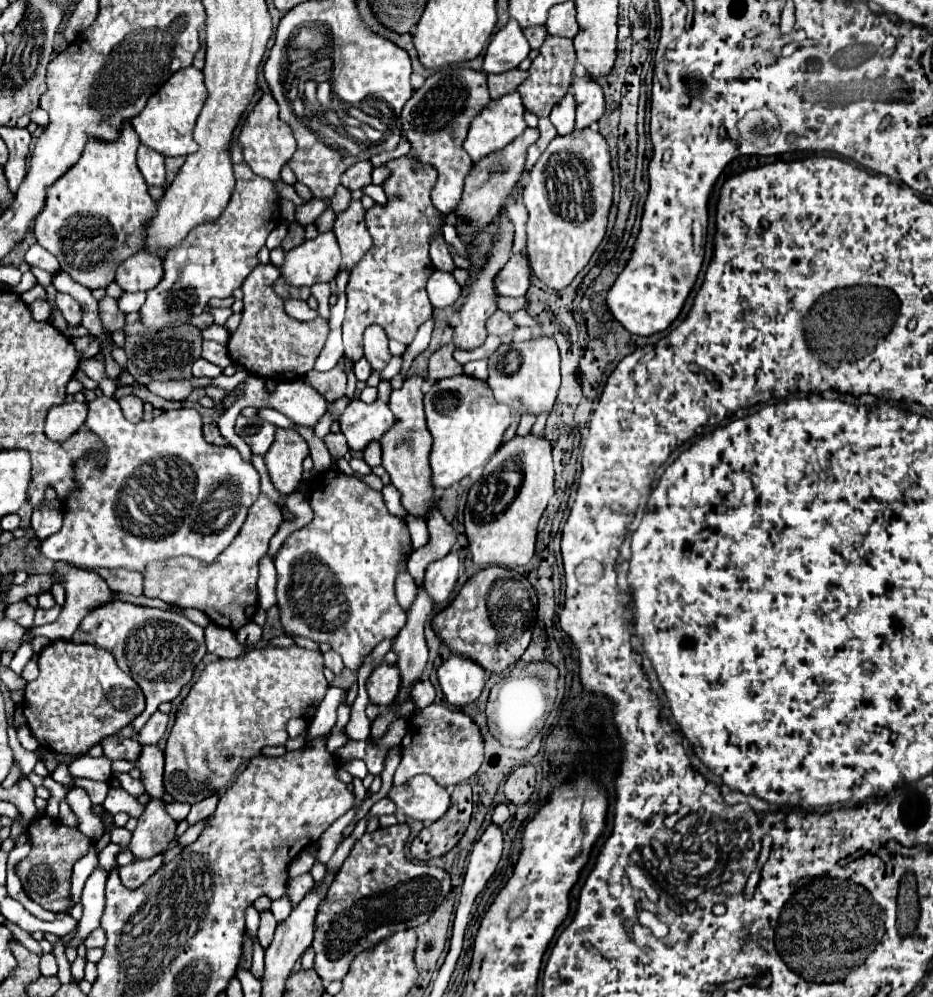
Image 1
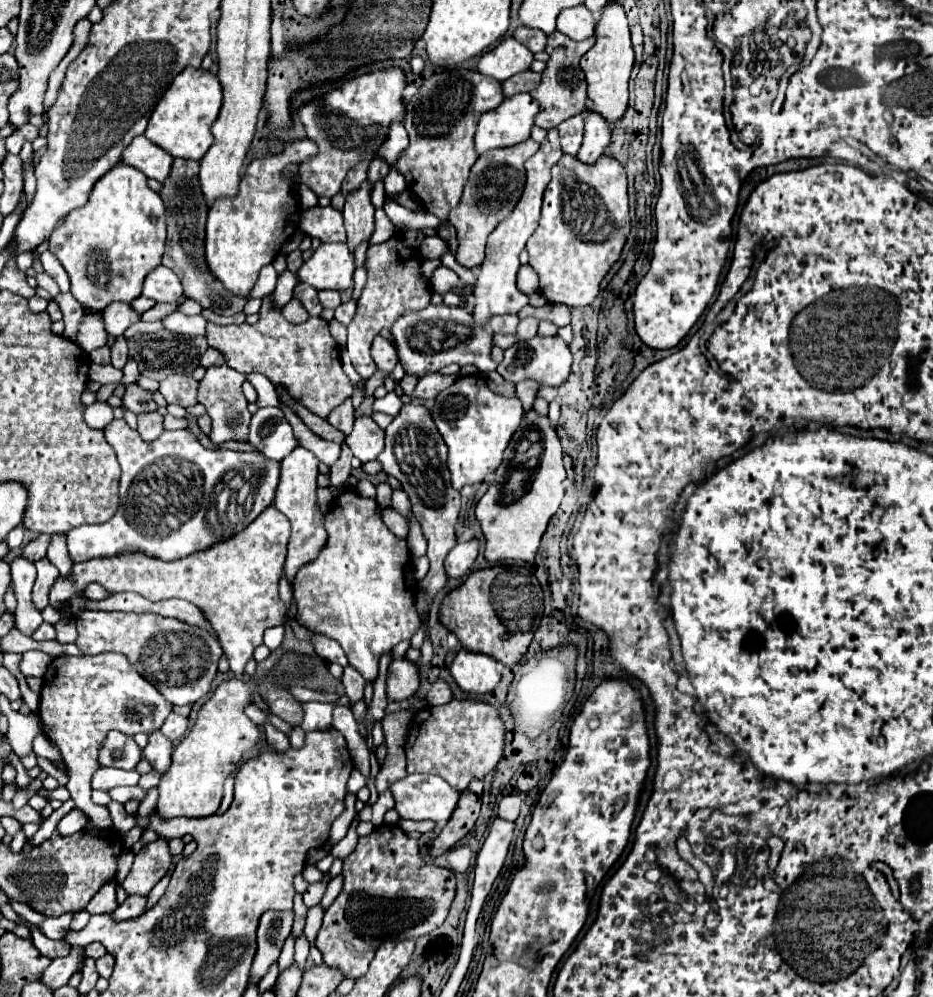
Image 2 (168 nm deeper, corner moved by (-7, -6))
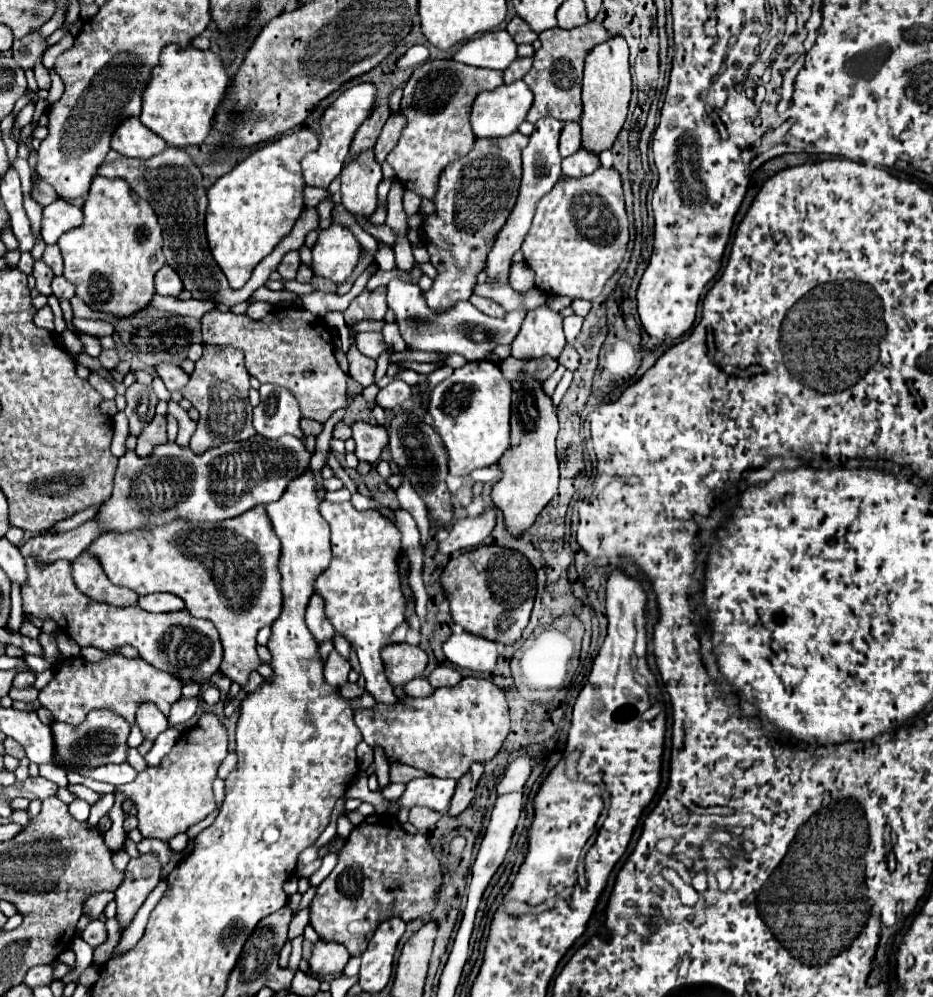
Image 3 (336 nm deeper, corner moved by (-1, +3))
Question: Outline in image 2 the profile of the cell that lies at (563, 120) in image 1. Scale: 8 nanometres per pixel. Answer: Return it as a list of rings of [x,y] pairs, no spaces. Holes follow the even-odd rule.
[[[575,115],[573,119],[567,119],[557,129],[559,129],[563,153],[575,157],[583,141],[583,115]]]

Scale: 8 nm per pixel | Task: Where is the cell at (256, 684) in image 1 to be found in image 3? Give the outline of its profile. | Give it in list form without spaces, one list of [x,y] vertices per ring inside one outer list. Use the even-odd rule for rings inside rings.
[[[203,712],[193,728],[183,732],[183,736],[175,742],[173,750],[161,760],[159,766],[147,768],[137,774],[137,778],[129,784],[119,786],[125,798],[133,800],[137,806],[139,830],[145,838],[159,838],[169,842],[175,834],[185,832],[191,824],[203,820],[213,808],[213,780],[217,776],[217,768],[227,756],[229,736],[221,718],[213,712]]]

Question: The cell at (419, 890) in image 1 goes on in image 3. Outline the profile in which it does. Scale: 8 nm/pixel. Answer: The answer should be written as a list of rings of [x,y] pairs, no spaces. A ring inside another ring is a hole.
[[[393,814],[367,816],[359,826],[353,828],[345,846],[339,854],[339,862],[333,872],[319,884],[317,894],[311,902],[311,926],[325,942],[341,942],[351,956],[361,956],[367,948],[375,928],[391,918],[399,916],[403,922],[429,916],[437,906],[437,894],[441,888],[441,864],[435,858],[427,838],[423,834],[407,834]]]

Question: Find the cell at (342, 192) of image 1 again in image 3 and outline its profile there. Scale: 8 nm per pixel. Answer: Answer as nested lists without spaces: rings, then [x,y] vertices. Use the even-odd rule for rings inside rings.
[[[383,104],[383,106],[377,106],[375,112],[359,126],[359,130],[355,134],[355,140],[351,144],[349,162],[353,162],[361,152],[373,150],[373,146],[377,142],[377,136],[379,136],[379,132],[381,132],[387,118],[389,118],[389,106]]]

